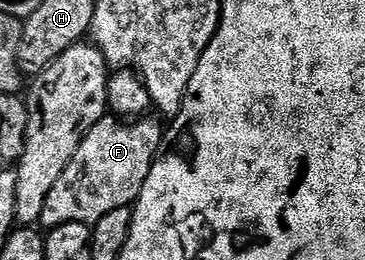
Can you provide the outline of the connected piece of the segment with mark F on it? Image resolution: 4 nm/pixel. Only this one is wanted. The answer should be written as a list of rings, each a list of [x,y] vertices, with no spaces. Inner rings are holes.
[[[104,117],[89,129],[89,133],[81,141],[77,153],[69,161],[65,173],[57,177],[57,185],[49,189],[49,197],[45,197],[45,209],[41,209],[39,223],[44,228],[60,227],[70,223],[93,225],[105,217],[105,213],[113,213],[113,209],[131,207],[138,199],[145,185],[145,177],[149,177],[149,169],[160,154],[165,143],[165,127],[152,117],[140,117],[134,121],[124,121],[119,117]]]

